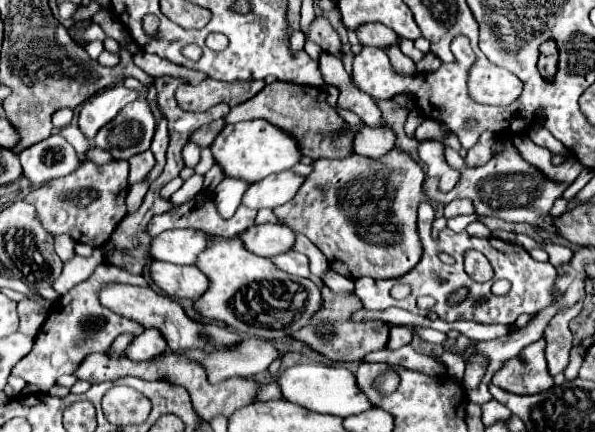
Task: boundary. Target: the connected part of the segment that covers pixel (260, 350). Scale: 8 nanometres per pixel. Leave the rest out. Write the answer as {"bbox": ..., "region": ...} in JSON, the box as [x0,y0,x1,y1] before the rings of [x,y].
{"bbox":[180,337,282,383],"region":[[[246,337],[240,343],[240,347],[214,351],[210,355],[204,355],[204,351],[180,351],[180,353],[186,353],[190,359],[202,363],[212,383],[218,383],[234,375],[254,377],[266,371],[272,361],[282,357],[282,353],[270,341],[256,337]]]}

